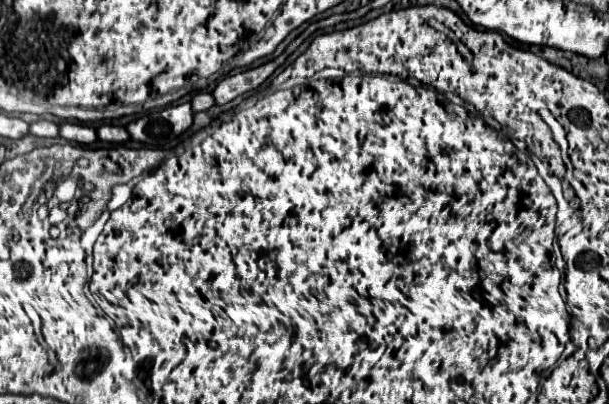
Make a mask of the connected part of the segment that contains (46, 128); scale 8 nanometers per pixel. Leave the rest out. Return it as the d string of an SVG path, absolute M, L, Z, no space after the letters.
M39 119L35 123L31 123L29 133L37 135L37 137L59 137L59 125L47 119Z

